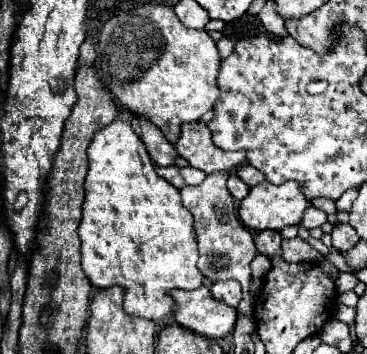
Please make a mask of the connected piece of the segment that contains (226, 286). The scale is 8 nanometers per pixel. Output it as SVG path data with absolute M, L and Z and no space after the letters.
M218 281L210 287L212 291L212 297L230 305L230 307L238 307L240 299L242 299L242 289L240 289L240 283L236 281Z

